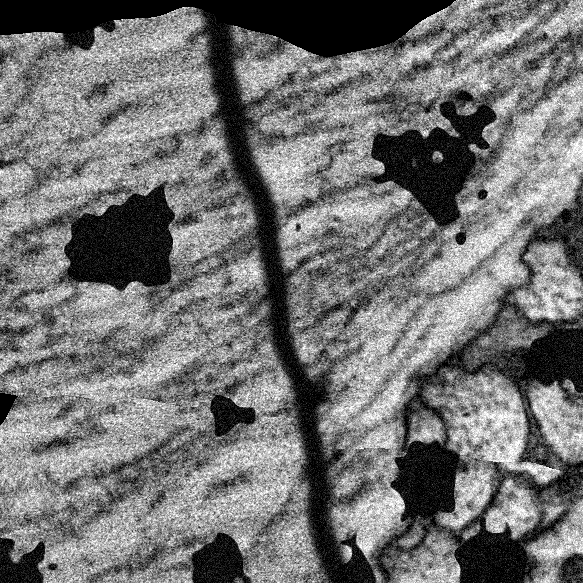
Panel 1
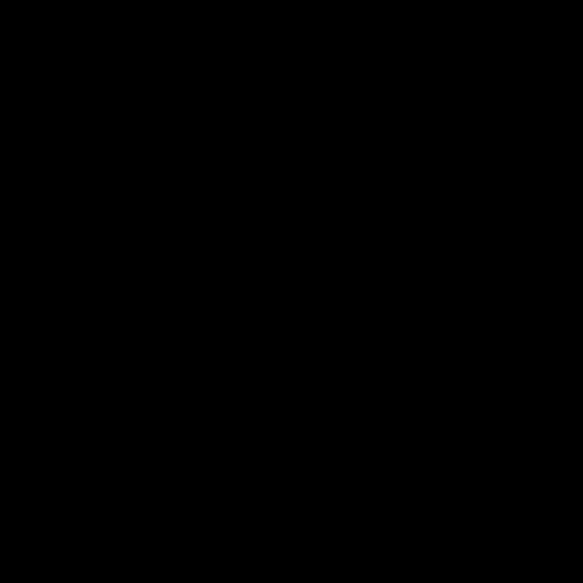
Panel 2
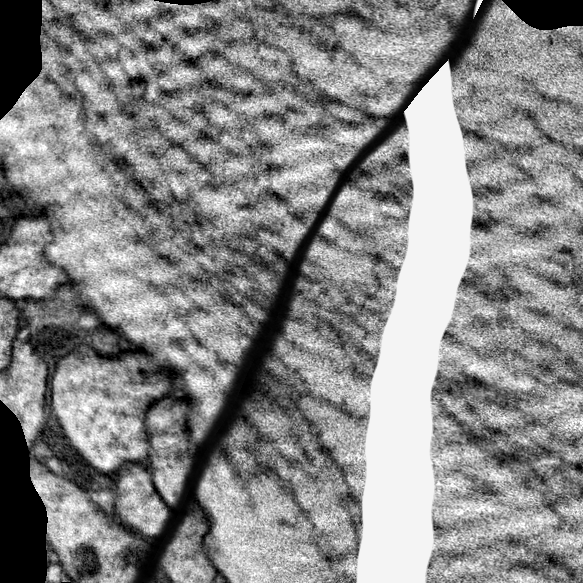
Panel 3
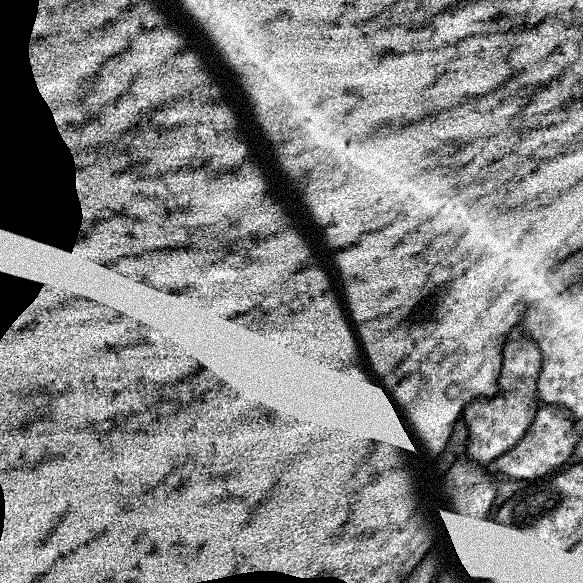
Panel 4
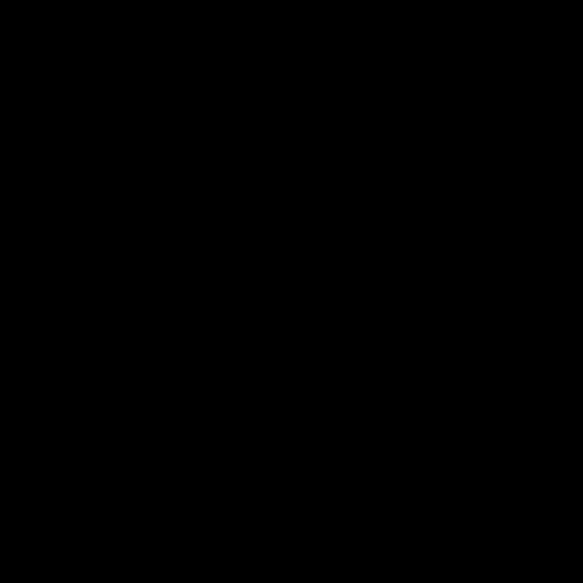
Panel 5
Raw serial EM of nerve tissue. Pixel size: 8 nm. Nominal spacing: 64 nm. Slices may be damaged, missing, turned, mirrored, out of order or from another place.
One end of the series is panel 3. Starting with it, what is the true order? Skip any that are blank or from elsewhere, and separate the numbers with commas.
3, 1, 4

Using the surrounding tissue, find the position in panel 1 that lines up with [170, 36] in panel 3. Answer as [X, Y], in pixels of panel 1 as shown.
[429, 50]

